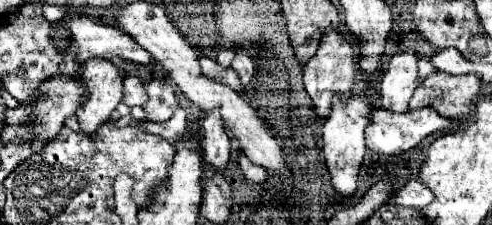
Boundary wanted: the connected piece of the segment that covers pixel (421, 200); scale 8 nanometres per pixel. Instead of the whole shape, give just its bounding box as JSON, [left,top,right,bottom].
[394,181,434,209]

